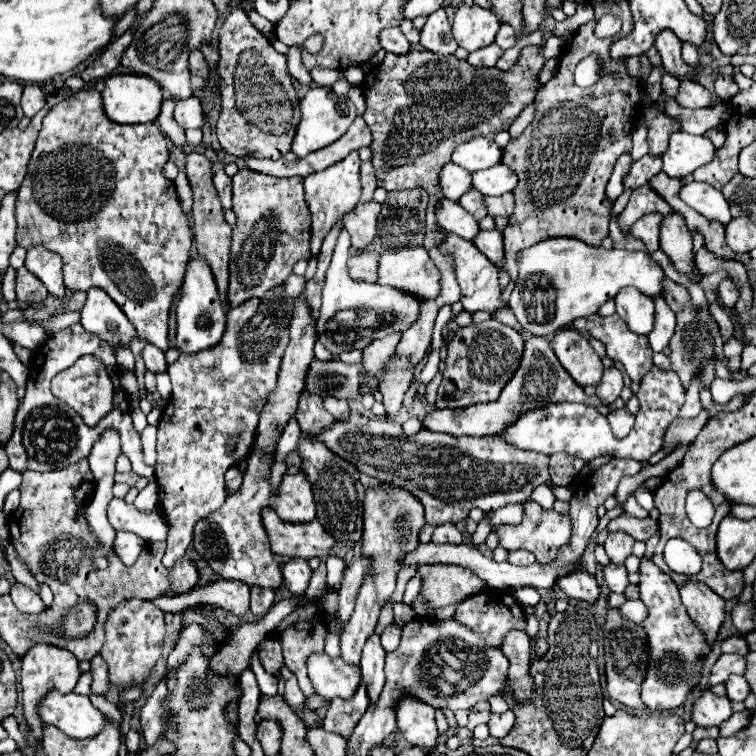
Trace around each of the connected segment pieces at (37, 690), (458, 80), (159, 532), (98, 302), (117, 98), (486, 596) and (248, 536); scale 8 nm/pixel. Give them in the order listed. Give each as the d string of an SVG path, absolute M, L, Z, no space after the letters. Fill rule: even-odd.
M34 644L22 658L22 702L24 702L24 716L26 722L32 726L34 736L40 740L42 738L42 720L36 714L36 704L38 700L48 692L48 690L58 690L62 694L72 692L78 678L80 678L80 668L78 668L78 660L72 652L58 648L54 644Z
M528 46L522 50L520 60L506 72L498 68L474 68L466 60L458 60L450 54L436 54L430 50L410 50L410 54L396 56L386 54L380 66L374 66L366 72L362 82L366 112L362 114L366 124L372 130L372 164L376 168L378 186L384 190L406 190L406 188L424 188L428 192L429 202L426 212L426 232L423 247L429 251L443 237L437 229L435 217L436 204L442 198L438 186L440 168L450 162L452 150L472 140L474 136L488 136L508 130L508 126L518 118L522 108L534 100L538 88L538 74L544 66L544 58L538 46Z
M112 498L112 502L108 504L108 520L114 530L136 532L146 542L164 540L168 532L164 516L160 514L158 508L150 514L144 514L144 512L138 512L132 504L118 498Z
M100 288L88 290L88 300L80 312L80 324L86 332L108 342L114 352L118 348L130 348L130 342L138 336L128 316Z
M114 74L106 78L104 84L104 114L112 122L144 124L156 120L162 104L162 90L152 78L136 74Z
M482 590L456 604L454 620L462 622L462 626L468 626L474 634L480 634L480 638L484 638L484 642L488 642L488 646L502 648L502 638L508 634L508 630L524 630L526 616L514 596L510 596L502 590Z
M252 450L242 488L232 492L220 510L208 514L208 518L200 518L194 524L192 548L208 562L212 572L222 578L242 580L250 586L262 588L280 588L282 584L280 566L270 552L268 536L260 522L260 506L268 506L268 496L272 490L270 472L274 458L276 454L272 454L272 462L264 462L264 458L260 458L260 450Z

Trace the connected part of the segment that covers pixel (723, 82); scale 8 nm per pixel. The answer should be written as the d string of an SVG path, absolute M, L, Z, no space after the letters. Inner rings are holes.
M718 76L716 78L716 94L722 100L730 100L738 92L738 84L732 76Z

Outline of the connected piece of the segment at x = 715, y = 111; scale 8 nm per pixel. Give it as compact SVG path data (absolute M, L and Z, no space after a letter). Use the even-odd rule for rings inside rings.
M668 98L666 100L666 116L672 120L678 120L682 132L704 134L706 130L720 126L730 116L730 108L724 104L716 104L710 108L690 110L690 108L678 106L676 102L672 102L672 98Z

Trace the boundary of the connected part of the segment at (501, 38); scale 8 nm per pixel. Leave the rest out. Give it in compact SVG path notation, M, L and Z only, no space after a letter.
M502 24L500 32L498 32L498 36L496 36L496 44L498 44L502 50L508 50L508 48L512 48L512 46L516 44L516 34L514 34L512 26Z

